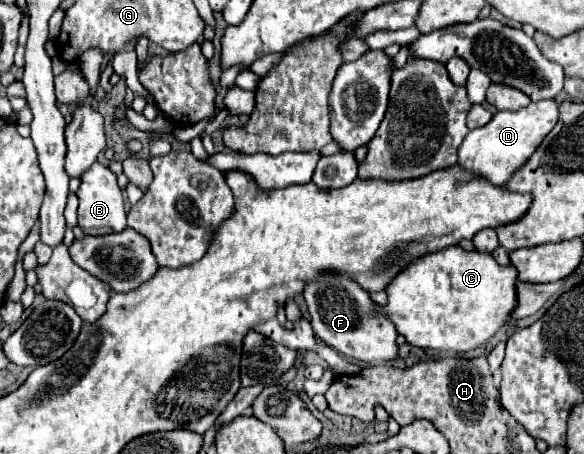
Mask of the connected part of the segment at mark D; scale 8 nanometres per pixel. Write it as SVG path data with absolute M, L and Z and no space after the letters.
M551 99L531 103L529 107L519 111L499 111L485 127L467 133L459 147L459 165L477 175L489 177L493 185L507 183L515 175L515 171L519 171L529 161L529 157L541 145L543 137L555 127L555 123L559 121L557 109L559 105Z

